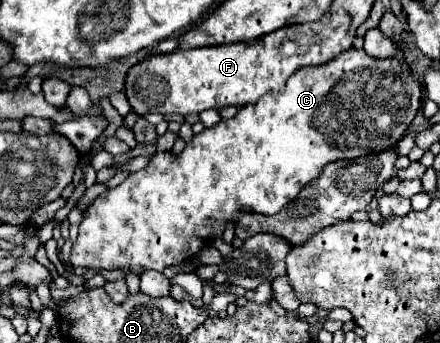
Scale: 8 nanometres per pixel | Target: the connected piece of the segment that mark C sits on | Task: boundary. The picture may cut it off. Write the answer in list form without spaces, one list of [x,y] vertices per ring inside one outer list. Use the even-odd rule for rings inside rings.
[[[351,48],[327,64],[301,68],[289,76],[283,92],[267,94],[257,104],[239,108],[233,118],[195,134],[181,154],[173,150],[157,152],[147,168],[131,172],[125,182],[97,196],[85,210],[79,238],[73,244],[71,264],[93,270],[145,266],[147,270],[163,272],[167,266],[187,262],[209,242],[223,236],[229,224],[235,226],[235,216],[243,208],[267,214],[279,212],[307,182],[317,178],[325,164],[395,146],[407,132],[419,106],[419,84],[395,58],[377,60],[367,56],[365,50]]]

